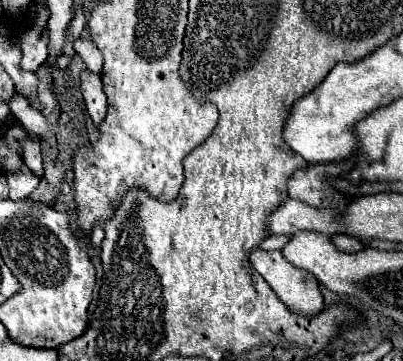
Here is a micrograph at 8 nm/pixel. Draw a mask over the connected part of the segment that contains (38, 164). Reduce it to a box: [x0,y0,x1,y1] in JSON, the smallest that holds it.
[24,133,44,177]

